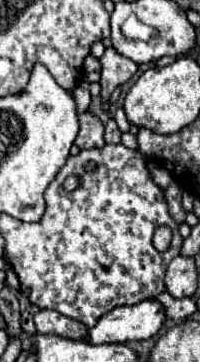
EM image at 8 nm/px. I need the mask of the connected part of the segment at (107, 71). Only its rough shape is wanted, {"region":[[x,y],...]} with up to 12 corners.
{"region":[[107,48],[101,64],[101,98],[137,72],[137,64]]}

